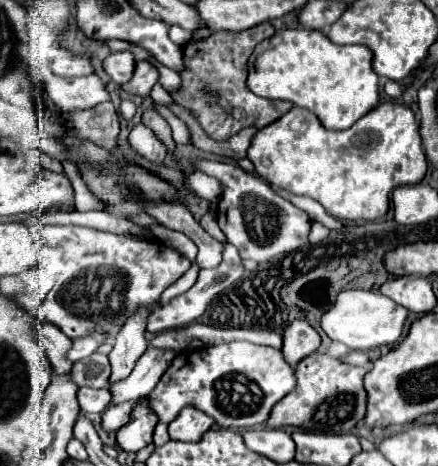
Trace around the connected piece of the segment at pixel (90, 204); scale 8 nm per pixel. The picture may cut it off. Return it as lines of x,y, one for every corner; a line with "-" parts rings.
63,162
63,168
65,168
65,174
69,174
71,182
73,182
73,190
75,190
75,204
77,204
77,210
103,210
103,204
91,196
91,192
87,190
87,186
83,184
77,168
69,162

